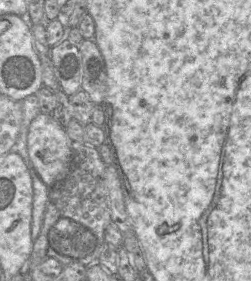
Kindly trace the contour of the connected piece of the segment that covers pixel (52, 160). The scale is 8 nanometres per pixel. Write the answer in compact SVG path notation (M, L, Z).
M39 112L29 125L27 150L41 180L52 187L71 169L73 144L52 114Z

